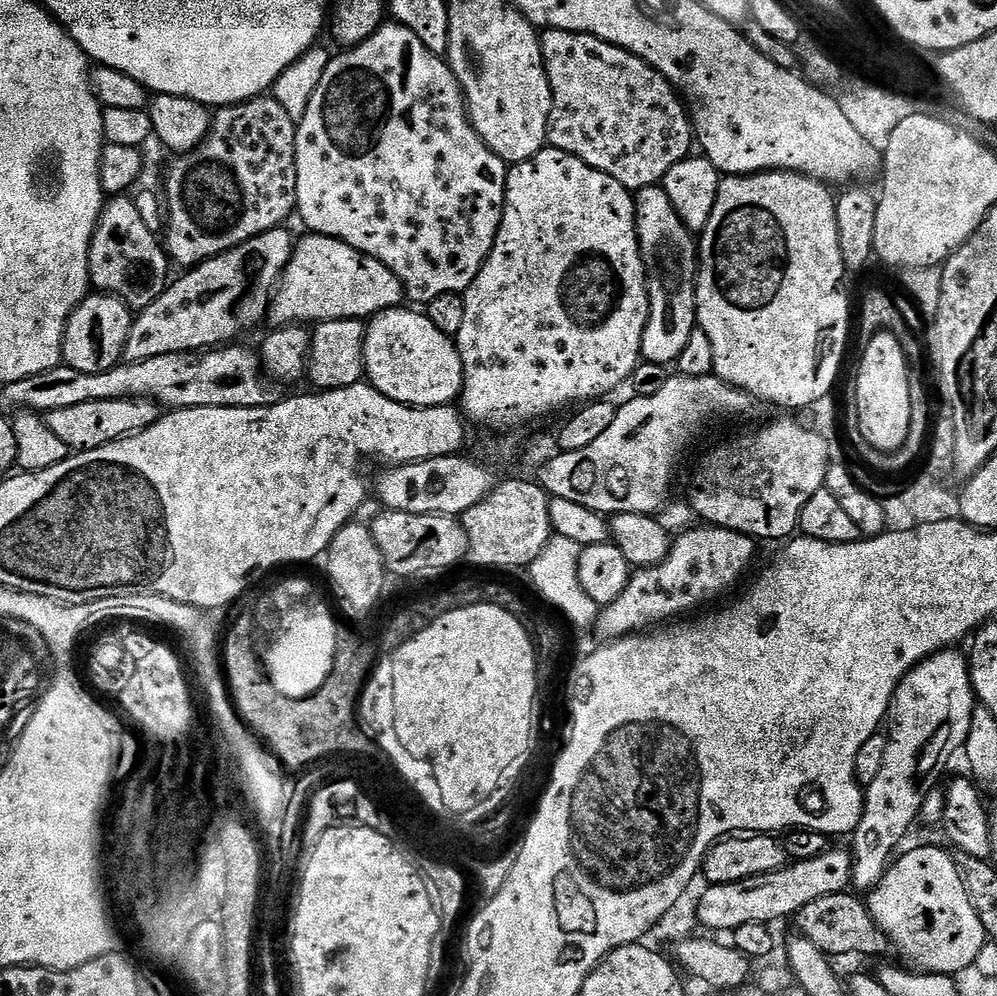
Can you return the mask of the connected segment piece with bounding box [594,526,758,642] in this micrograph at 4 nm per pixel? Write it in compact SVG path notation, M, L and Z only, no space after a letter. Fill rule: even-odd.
M693 526L687 532L679 533L661 564L633 571L628 585L615 602L599 609L594 632L604 642L620 640L623 636L643 633L661 622L683 617L680 616L683 612L692 612L710 603L743 578L744 571L756 556L756 547L758 544L753 537L715 526Z

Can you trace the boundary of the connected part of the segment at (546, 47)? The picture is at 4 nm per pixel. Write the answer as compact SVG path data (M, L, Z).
M557 28L541 31L540 49L552 95L547 138L551 147L578 157L602 174L610 174L614 182L629 190L659 185L672 166L688 158L687 150L694 137L689 109L672 83L654 66L617 44L608 44L584 32Z

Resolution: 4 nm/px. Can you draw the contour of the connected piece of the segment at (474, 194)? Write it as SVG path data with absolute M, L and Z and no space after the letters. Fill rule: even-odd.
M385 22L380 29L366 42L341 51L341 56L333 55L326 66L326 74L322 74L322 82L318 82L318 90L314 90L314 98L310 98L310 106L306 106L306 114L296 125L296 212L305 224L309 233L318 236L329 236L335 240L346 242L346 246L354 246L362 254L382 262L386 270L390 270L402 282L404 295L413 305L426 306L438 294L465 292L474 282L478 270L486 262L490 250L494 246L494 238L500 229L504 213L504 199L508 185L509 165L504 163L486 142L474 130L468 118L468 110L464 103L464 93L460 91L460 83L448 65L444 56L434 55L429 48L418 42L418 34L414 34L404 24Z

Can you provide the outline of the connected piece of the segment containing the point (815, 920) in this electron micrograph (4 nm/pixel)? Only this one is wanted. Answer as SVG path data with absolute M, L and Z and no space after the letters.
M845 890L838 894L826 894L826 898L818 898L797 912L794 923L797 924L799 935L805 936L818 950L822 950L829 958L836 956L852 956L857 952L860 956L884 956L890 951L890 941L884 931L874 922L867 903L860 900L851 891Z

